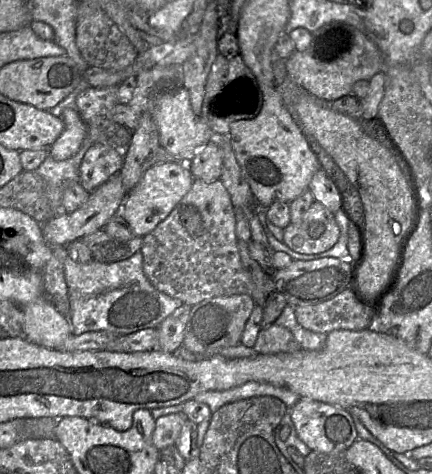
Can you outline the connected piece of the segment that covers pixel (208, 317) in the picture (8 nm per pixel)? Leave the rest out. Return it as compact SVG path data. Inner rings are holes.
M249 295L218 297L187 306L187 322L182 346L197 356L210 357L228 347L240 344L242 332L255 303Z

